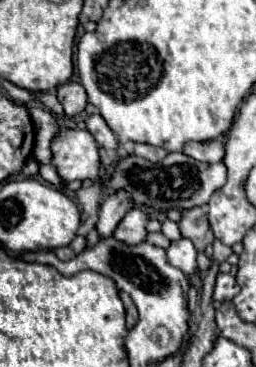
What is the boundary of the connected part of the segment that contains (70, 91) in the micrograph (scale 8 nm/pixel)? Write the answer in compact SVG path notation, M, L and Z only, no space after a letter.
M65 82L57 86L57 100L61 102L67 116L77 116L87 106L87 92L77 82Z

